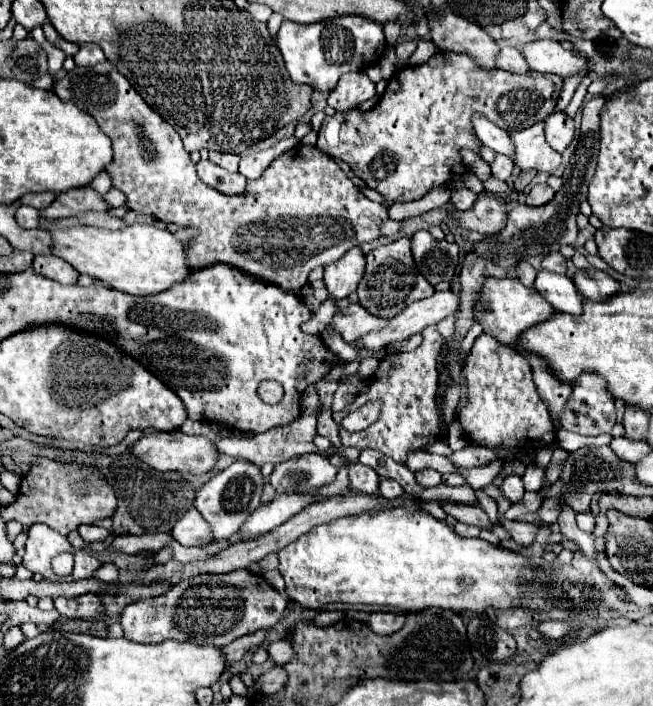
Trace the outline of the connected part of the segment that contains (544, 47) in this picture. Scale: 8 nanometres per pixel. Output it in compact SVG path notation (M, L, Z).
M556 41L530 43L522 49L522 55L534 71L552 73L562 79L572 77L588 67L588 59L584 55L580 55L578 51L574 53L572 49L566 49Z

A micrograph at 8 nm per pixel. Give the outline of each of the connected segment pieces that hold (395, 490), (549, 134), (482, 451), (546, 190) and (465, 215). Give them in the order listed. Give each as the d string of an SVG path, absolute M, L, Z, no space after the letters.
M382 479L380 481L380 495L384 495L386 499L396 499L404 493L404 489L400 487L400 483L392 481L392 479Z
M556 113L546 119L546 141L552 149L562 153L574 139L574 119L566 113Z
M468 445L462 451L456 451L450 455L450 459L460 465L460 467L480 467L480 465L488 465L492 463L494 455L492 451L488 451L486 447L476 447L476 445Z
M534 185L526 197L526 203L530 207L542 207L544 203L550 203L552 197L556 195L556 191L548 185Z
M490 191L478 193L476 203L468 211L450 211L452 219L466 231L476 231L480 235L494 235L506 225L506 205Z

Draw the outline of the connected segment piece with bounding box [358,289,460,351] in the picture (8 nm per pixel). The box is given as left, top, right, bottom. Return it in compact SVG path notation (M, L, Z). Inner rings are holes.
M438 291L428 299L410 303L400 315L390 319L390 325L382 331L372 331L360 339L358 349L380 351L390 343L404 341L414 333L422 333L428 325L442 321L444 317L456 313L458 295L454 291Z

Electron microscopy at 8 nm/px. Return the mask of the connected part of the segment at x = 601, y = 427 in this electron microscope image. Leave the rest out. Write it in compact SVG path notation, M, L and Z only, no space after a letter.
M582 373L564 405L560 427L578 435L602 435L610 433L614 425L616 407L606 381L594 373Z

